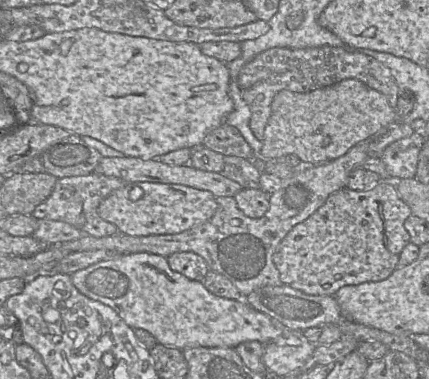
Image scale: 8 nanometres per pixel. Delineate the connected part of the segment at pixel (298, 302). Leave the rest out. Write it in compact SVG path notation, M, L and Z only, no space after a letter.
M287 285L261 287L243 300L255 310L280 322L286 329L304 331L310 327L337 325L345 318L334 296L307 295Z

